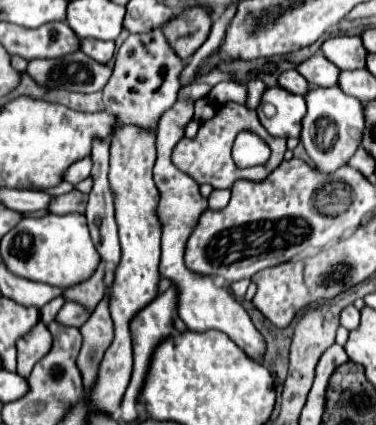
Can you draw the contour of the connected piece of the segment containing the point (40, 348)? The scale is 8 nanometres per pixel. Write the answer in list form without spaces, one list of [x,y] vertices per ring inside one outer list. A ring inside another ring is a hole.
[[[39,321],[35,329],[27,333],[27,337],[19,337],[17,341],[17,373],[21,377],[29,377],[33,365],[43,355],[47,355],[49,349],[51,349],[51,333],[45,327],[45,323]]]

